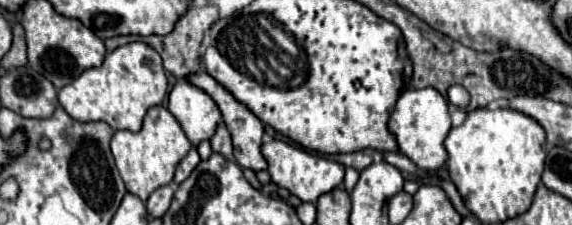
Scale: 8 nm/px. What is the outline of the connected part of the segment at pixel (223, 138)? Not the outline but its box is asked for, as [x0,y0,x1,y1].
[211,124,233,160]

